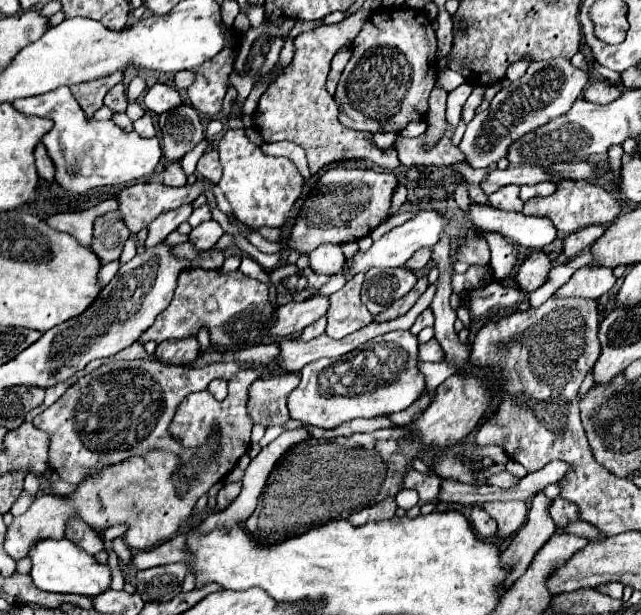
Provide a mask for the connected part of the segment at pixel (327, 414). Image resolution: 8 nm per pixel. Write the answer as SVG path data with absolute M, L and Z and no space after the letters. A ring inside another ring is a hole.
M387 332L365 342L341 358L321 358L301 372L301 384L289 394L291 418L317 428L335 428L355 418L375 418L407 410L425 388L417 370L417 336L411 332Z

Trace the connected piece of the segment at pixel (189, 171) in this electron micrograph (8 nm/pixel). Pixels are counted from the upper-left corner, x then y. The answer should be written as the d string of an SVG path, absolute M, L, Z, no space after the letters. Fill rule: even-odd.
M207 138L203 139L191 152L187 153L181 160L180 163L185 174L188 176L192 175L196 170L198 160L204 154L204 151L209 144Z

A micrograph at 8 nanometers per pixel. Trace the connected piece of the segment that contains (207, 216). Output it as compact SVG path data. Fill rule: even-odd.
M205 202L203 206L199 206L199 208L193 210L193 214L191 214L191 218L189 218L189 224L195 228L197 222L207 222L207 220L211 220L211 218L213 218L213 216L211 216L211 208L209 208L209 204Z

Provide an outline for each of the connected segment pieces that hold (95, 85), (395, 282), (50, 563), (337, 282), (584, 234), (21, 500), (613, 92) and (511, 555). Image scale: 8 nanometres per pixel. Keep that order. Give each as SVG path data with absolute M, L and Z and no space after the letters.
M117 70L115 74L97 78L97 80L89 80L89 82L81 82L81 84L73 84L71 92L77 98L77 102L81 104L81 108L85 110L85 114L91 118L95 114L95 110L99 110L103 106L103 98L105 94L123 80L123 70Z
M371 268L363 280L361 300L365 300L365 306L375 316L405 296L415 286L415 282L415 272L407 268Z
M67 538L41 540L41 544L33 546L33 552L29 554L29 558L33 562L31 576L39 590L57 592L57 594L83 594L83 596L97 598L99 594L103 594L111 588L109 564L99 564L95 560L95 556L77 548L77 544L73 544Z
M337 274L337 276L333 276L333 278L323 286L323 288L319 288L313 296L331 296L331 294L337 292L345 282L347 282L347 278L345 278L343 274Z
M589 226L589 228L581 228L579 232L573 232L563 246L563 252L567 258L573 258L577 254L581 254L583 250L587 250L601 234L605 232L603 226Z
M23 492L23 494L17 498L17 502L13 504L11 514L13 514L13 516L21 516L21 514L25 514L25 510L29 508L29 504L31 504L33 500L35 500L35 498L31 498L27 492Z
M593 82L583 92L583 98L589 100L589 102L593 102L593 104L609 104L617 96L621 96L621 88L613 86L613 84L605 84L605 82Z
M539 492L533 498L527 524L523 524L523 528L513 536L511 544L501 552L501 568L507 572L507 578L503 584L505 590L509 590L513 582L525 574L533 556L553 536L555 524L547 512L549 504L551 500L543 492Z

